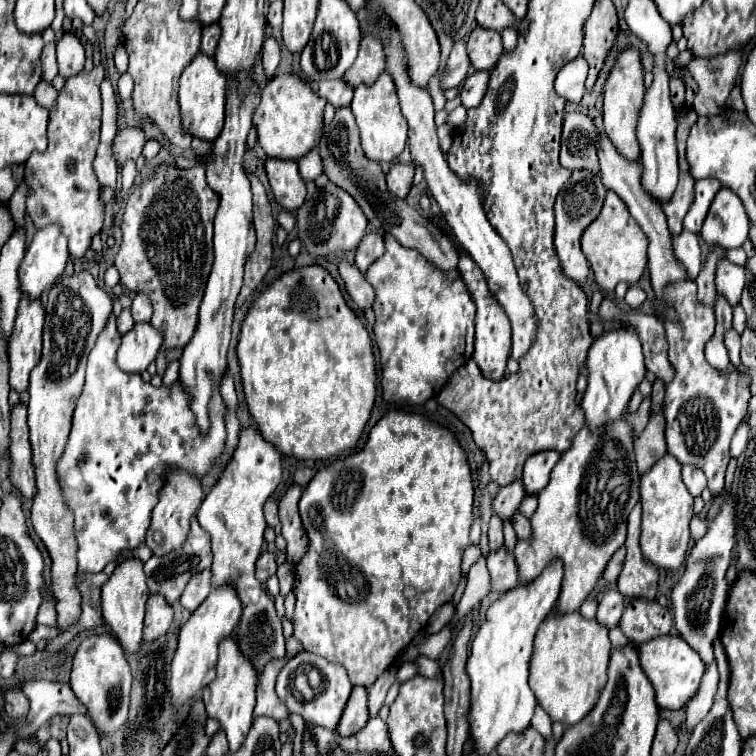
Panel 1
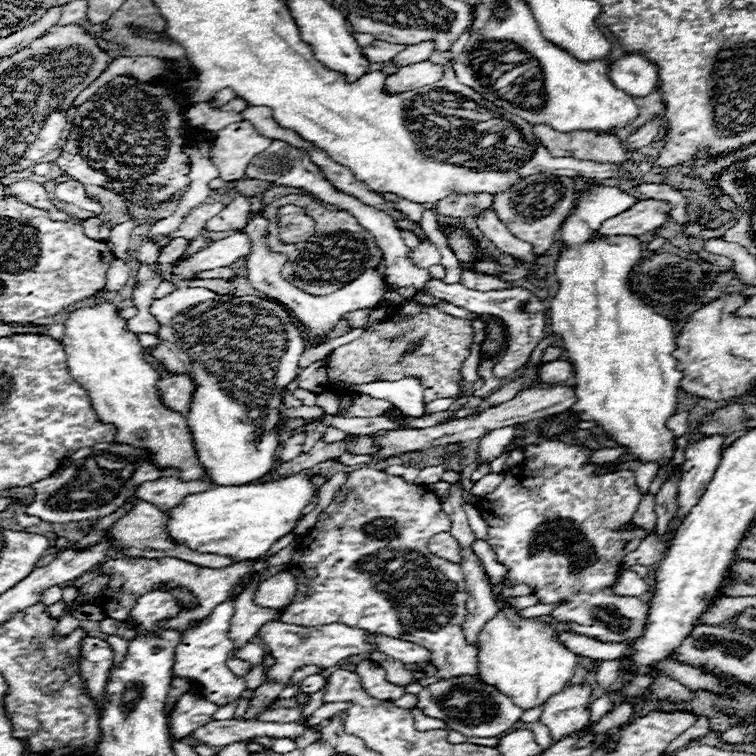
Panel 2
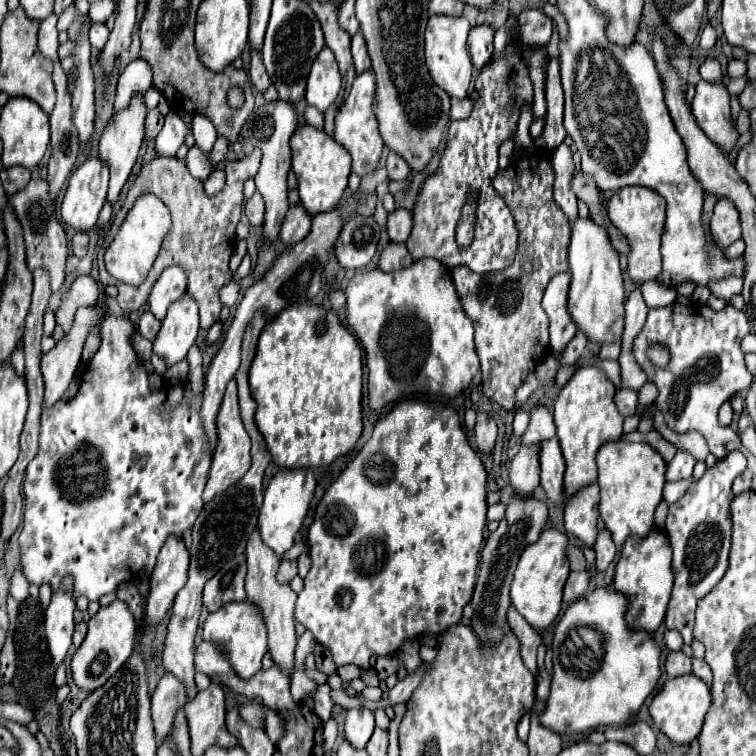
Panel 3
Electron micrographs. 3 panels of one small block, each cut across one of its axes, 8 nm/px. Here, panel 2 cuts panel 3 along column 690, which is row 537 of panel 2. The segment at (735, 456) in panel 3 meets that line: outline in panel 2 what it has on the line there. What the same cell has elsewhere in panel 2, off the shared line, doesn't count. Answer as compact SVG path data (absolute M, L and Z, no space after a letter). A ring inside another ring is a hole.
M542 440L538 444L524 446L524 460L504 472L504 480L496 486L494 492L484 494L474 504L484 522L488 524L486 542L492 546L496 560L508 568L506 584L526 584L532 588L532 594L540 604L562 602L550 612L558 622L572 622L576 626L564 626L576 634L600 640L600 642L634 642L642 636L648 604L640 598L624 598L614 594L614 584L622 558L636 550L644 538L644 530L622 532L624 524L632 522L632 516L642 498L632 470L620 470L614 474L594 476L596 466L586 466L592 450L582 446L564 444L558 440Z

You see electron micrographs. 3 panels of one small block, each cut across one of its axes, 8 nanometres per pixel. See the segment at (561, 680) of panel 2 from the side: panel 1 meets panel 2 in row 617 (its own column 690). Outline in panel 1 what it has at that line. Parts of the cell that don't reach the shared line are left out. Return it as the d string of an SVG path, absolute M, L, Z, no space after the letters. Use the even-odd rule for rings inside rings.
M664 454L660 462L656 462L650 470L640 476L640 502L642 502L642 534L640 548L644 556L656 564L658 568L676 570L684 562L684 554L688 550L688 524L694 516L692 512L692 496L684 488L680 478L680 464L672 454Z

